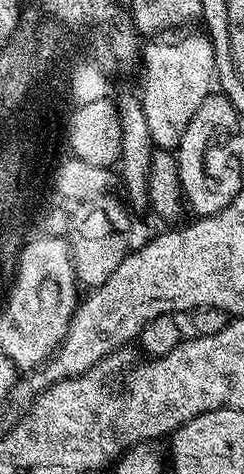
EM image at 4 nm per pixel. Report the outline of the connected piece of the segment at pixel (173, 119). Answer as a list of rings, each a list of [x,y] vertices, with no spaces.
[[[198,30],[178,34],[175,40],[154,38],[141,49],[140,73],[142,72],[142,92],[140,99],[144,106],[144,118],[148,118],[148,134],[152,134],[155,149],[177,149],[192,114],[200,110],[200,102],[212,95],[215,87],[212,42]]]

